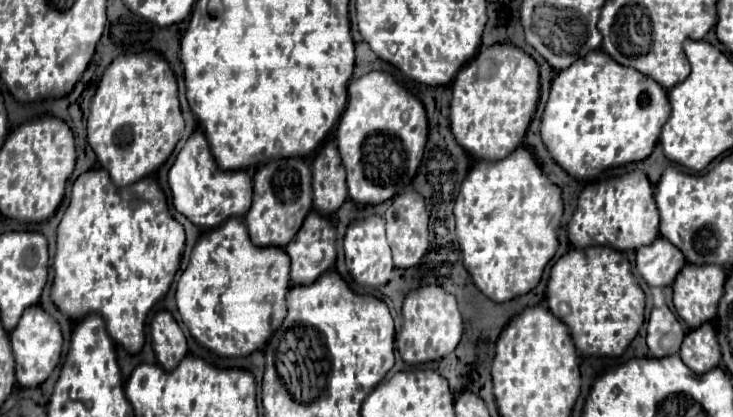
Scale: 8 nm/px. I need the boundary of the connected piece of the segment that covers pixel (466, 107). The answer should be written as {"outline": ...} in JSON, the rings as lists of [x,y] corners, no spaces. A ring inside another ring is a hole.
{"outline":[[[492,45],[460,69],[452,83],[450,129],[464,151],[476,159],[500,161],[522,145],[540,97],[536,61],[514,45]]]}

